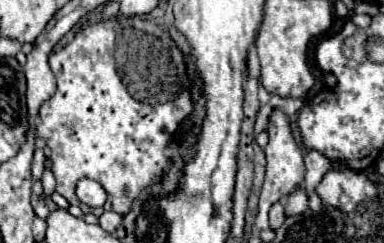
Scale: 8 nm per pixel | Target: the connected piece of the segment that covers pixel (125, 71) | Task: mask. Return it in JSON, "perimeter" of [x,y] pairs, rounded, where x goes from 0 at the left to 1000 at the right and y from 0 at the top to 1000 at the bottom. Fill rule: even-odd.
{"perimeter":[[[346,66],[284,74],[227,107],[169,198],[133,222],[128,263],[148,329],[148,379],[112,420],[102,453],[107,502],[96,510],[96,560],[133,609],[133,691],[148,741],[143,782],[169,807],[180,840],[201,840],[201,749],[211,733],[242,733],[279,790],[268,864],[331,881],[362,790],[440,700],[445,667],[424,617],[461,535],[461,510],[471,510],[503,444],[477,222],[419,107]]]}

